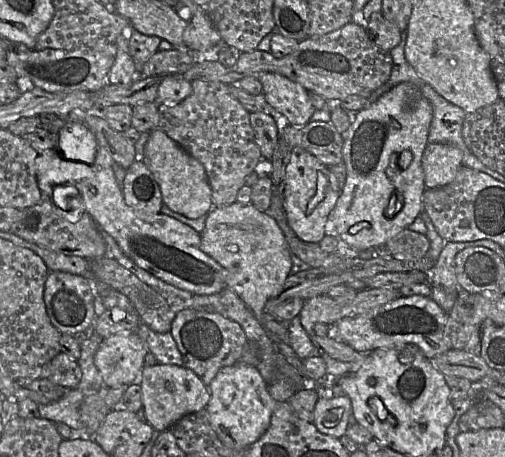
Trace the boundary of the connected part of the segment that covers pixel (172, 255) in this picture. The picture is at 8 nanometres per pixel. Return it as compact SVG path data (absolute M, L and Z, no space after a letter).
M73 110L67 116L59 117L48 130L54 137L55 148L38 154L35 160L42 199L50 199L59 213L70 221L78 220L83 212L87 212L116 241L128 258L164 282L197 295L221 292L226 287L224 271L200 249L200 233L162 213L148 215L129 207L116 182L113 160L105 148L97 143L92 164L70 161L61 156L57 150L57 130L60 131L68 122L82 122L85 116L86 112Z

